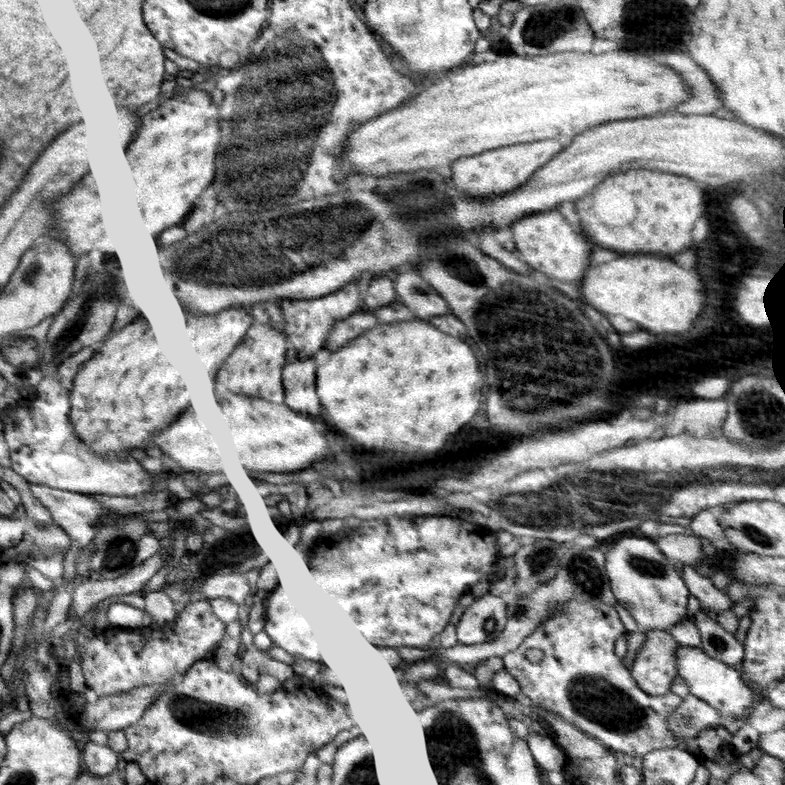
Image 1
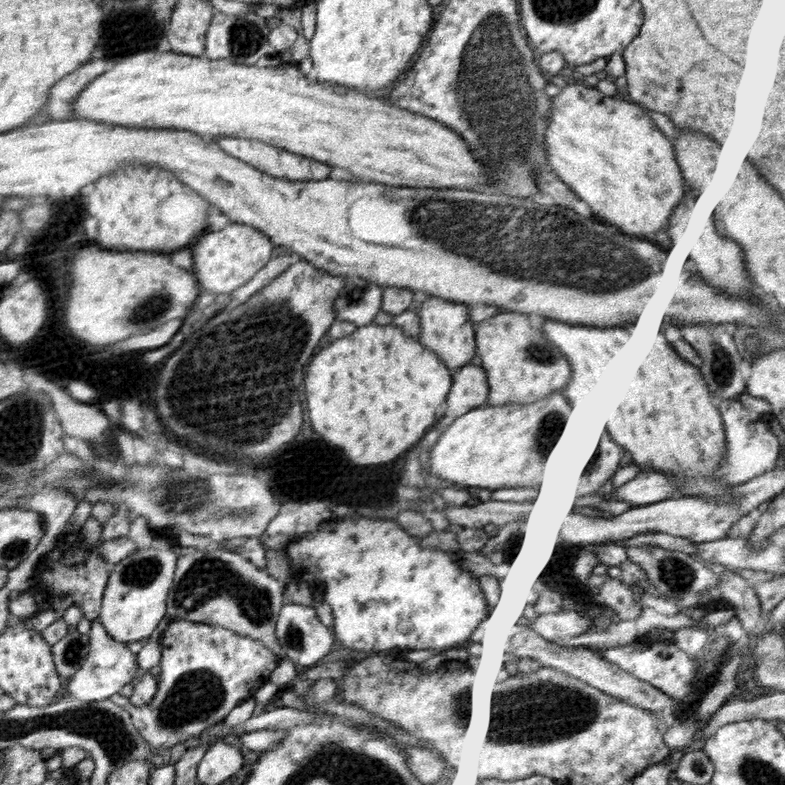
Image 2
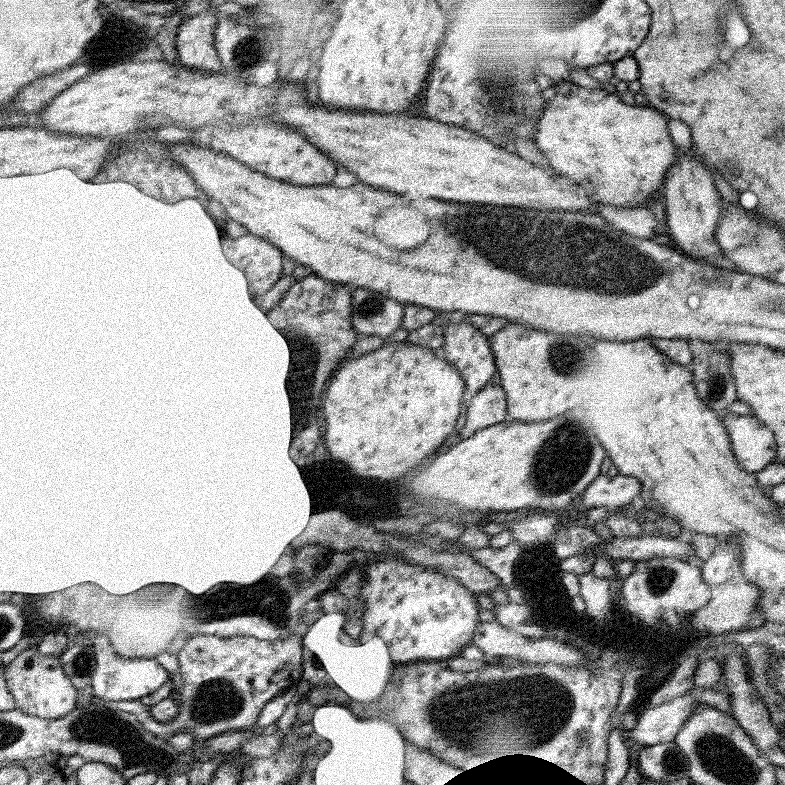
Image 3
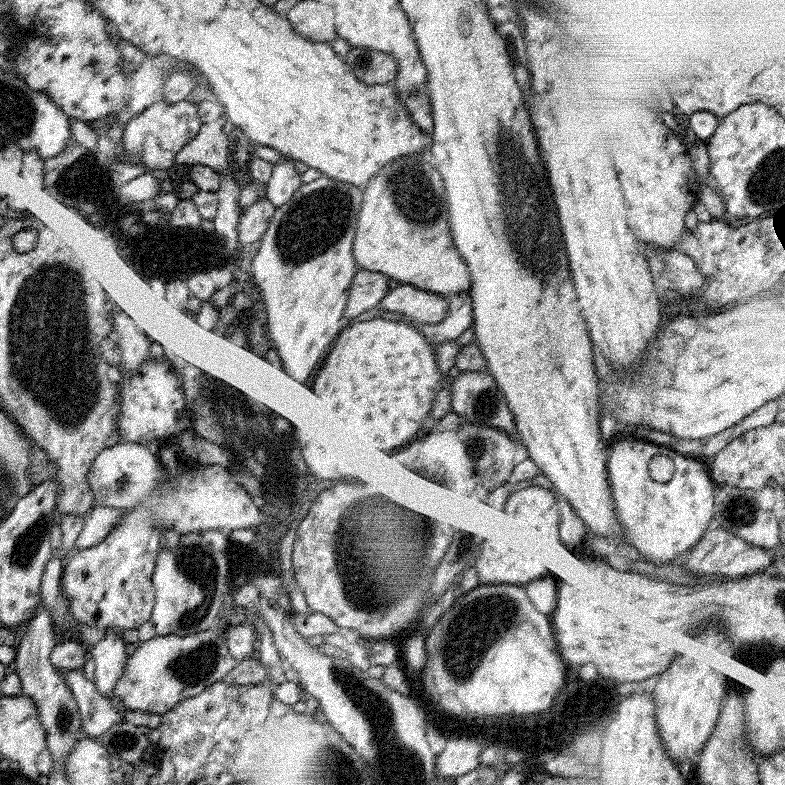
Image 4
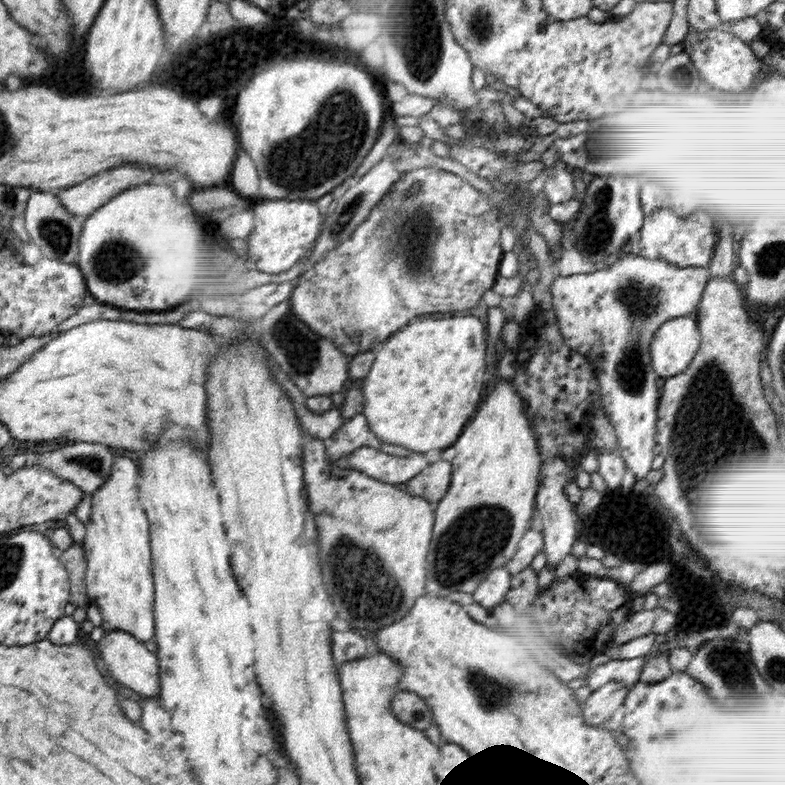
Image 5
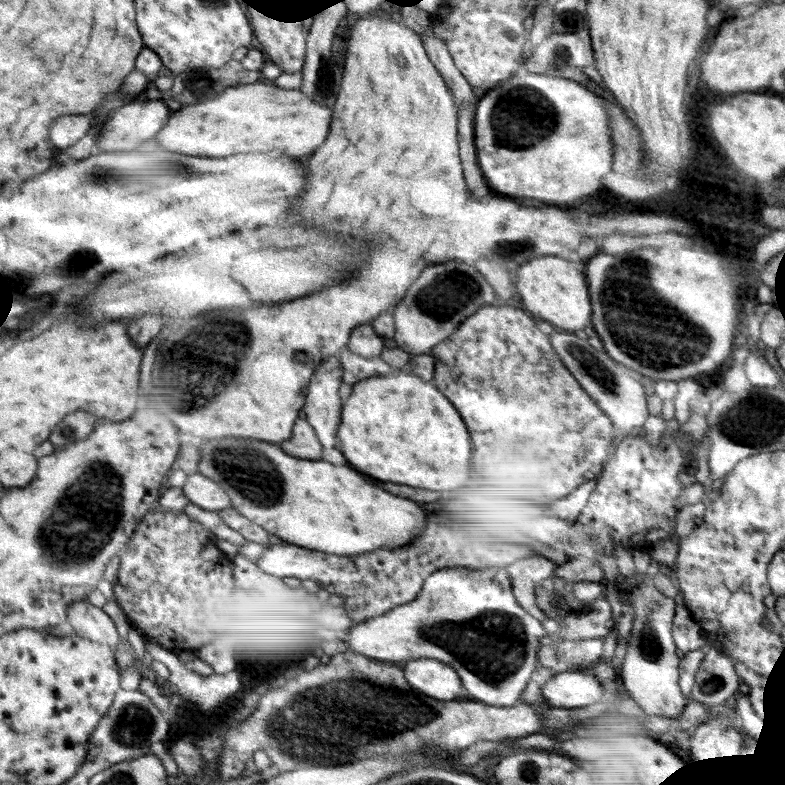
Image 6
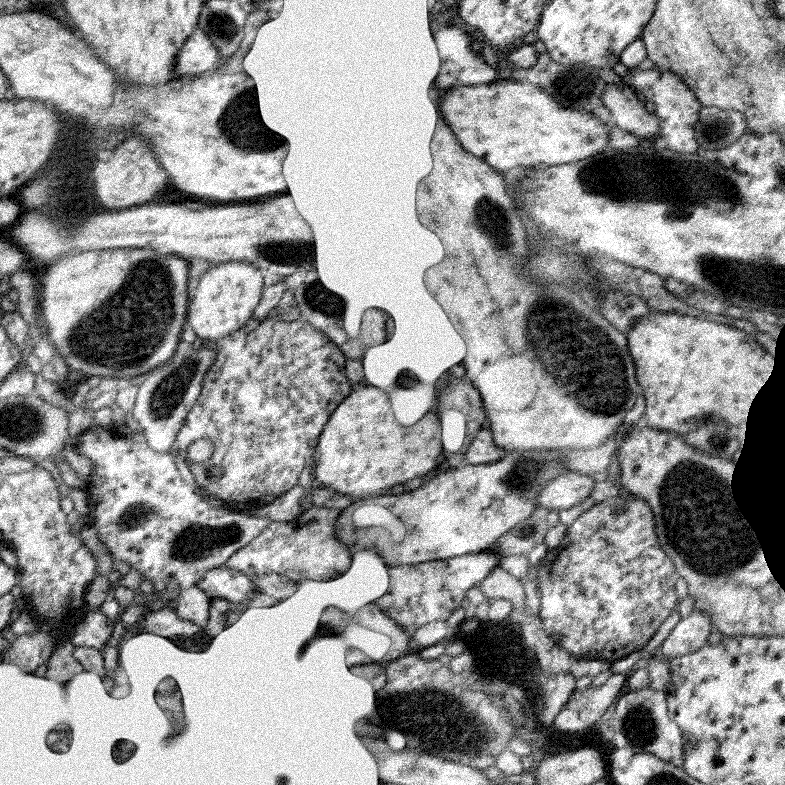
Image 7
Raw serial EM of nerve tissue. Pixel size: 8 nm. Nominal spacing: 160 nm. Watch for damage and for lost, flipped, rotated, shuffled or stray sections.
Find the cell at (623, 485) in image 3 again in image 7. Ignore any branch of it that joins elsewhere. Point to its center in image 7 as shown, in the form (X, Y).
(569, 489)

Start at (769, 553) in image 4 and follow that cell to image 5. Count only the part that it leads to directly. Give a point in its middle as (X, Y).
(82, 200)

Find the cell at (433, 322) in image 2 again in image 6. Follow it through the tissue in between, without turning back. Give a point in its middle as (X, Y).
(322, 410)

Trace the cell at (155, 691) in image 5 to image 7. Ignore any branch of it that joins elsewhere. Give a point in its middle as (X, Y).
(628, 113)

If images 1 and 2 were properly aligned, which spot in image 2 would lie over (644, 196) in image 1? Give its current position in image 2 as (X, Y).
(147, 200)

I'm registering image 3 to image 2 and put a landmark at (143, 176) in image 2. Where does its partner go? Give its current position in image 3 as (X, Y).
(152, 180)

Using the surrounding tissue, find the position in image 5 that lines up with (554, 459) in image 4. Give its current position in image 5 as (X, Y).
(244, 303)

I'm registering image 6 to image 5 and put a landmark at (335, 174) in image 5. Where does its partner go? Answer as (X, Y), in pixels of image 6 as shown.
(610, 335)

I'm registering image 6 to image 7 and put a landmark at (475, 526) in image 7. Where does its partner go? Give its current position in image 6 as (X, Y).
(309, 526)

